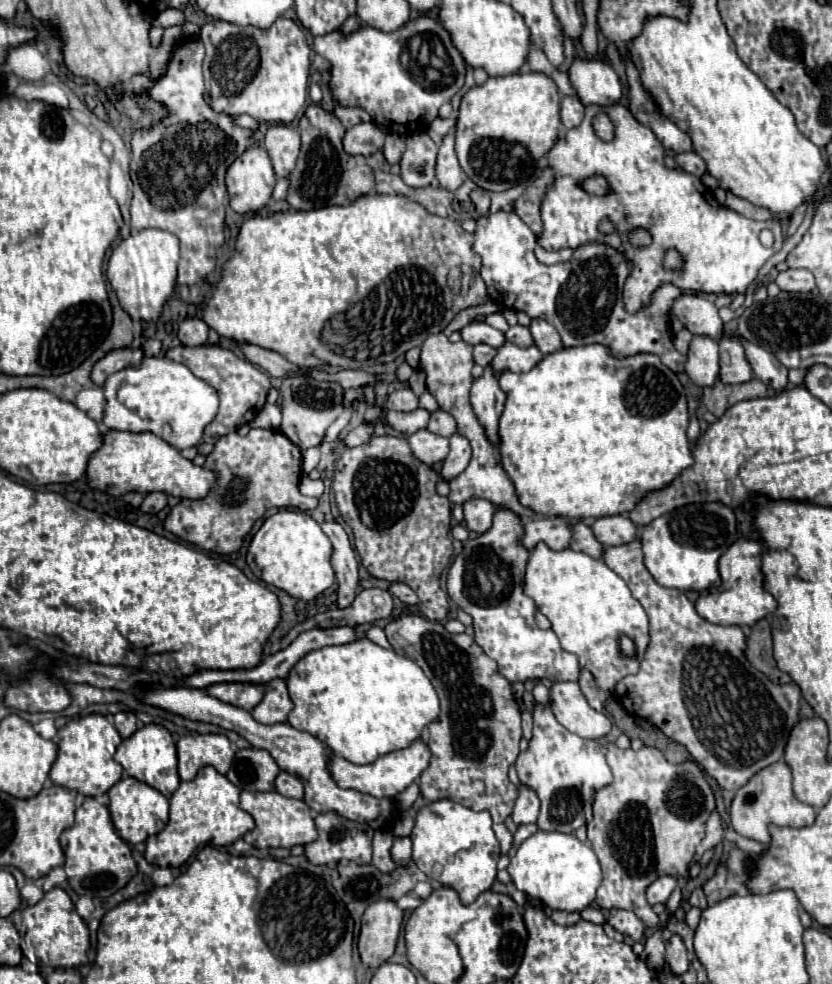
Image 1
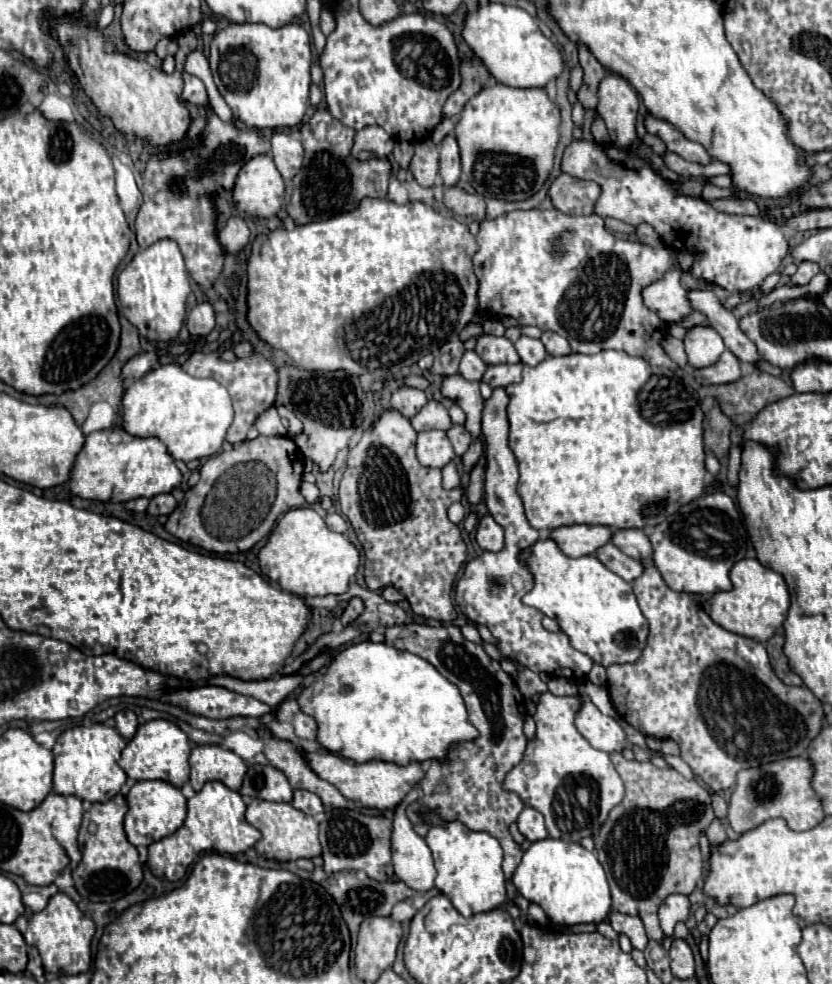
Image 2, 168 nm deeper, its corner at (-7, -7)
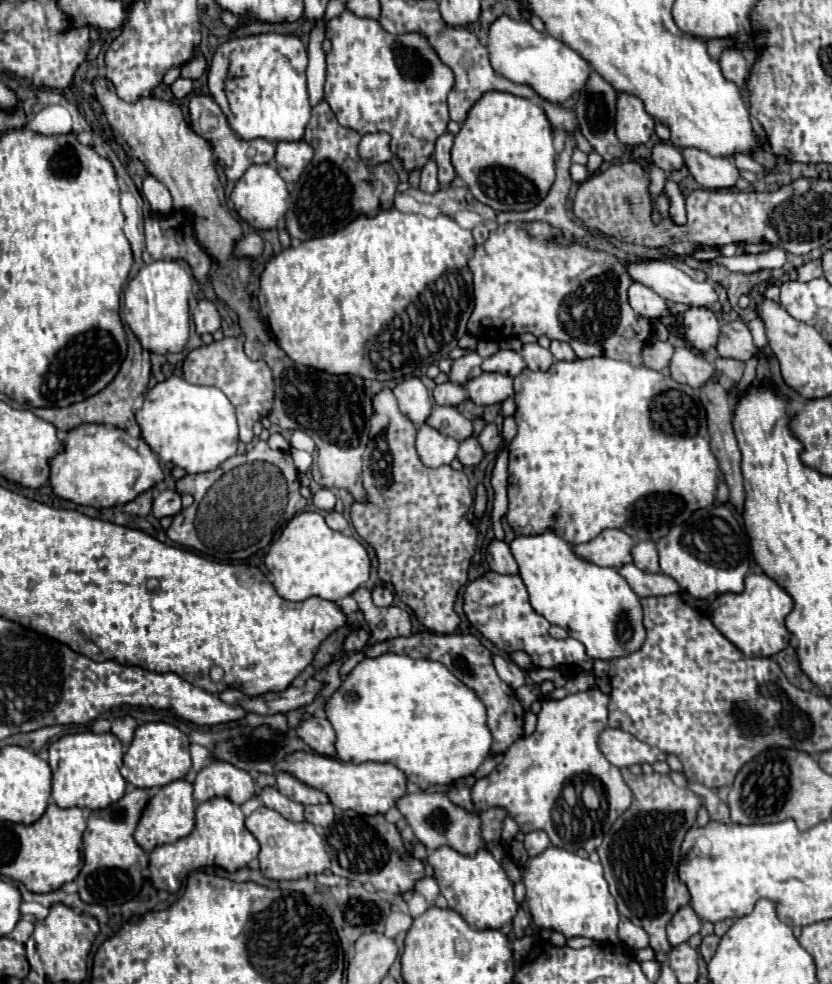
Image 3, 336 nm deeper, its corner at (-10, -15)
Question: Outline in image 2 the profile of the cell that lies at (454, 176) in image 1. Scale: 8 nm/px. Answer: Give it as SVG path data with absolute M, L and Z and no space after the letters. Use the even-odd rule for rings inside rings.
M447 135L441 143L441 167L439 173L443 177L443 183L447 187L455 185L461 175L461 163L459 163L459 147L455 141L455 135Z

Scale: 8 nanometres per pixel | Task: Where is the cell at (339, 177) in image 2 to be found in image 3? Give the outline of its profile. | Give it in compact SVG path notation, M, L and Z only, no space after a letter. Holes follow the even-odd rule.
M326 101L312 109L304 141L314 149L314 157L290 191L292 205L286 213L286 229L292 239L306 241L322 237L346 227L358 215L376 215L392 207L398 173L390 163L376 167L364 165L358 157L360 135L348 127L340 127Z

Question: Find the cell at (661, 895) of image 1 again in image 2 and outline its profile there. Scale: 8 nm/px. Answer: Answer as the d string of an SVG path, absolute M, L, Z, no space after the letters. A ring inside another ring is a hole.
M669 895L661 909L659 909L659 919L661 919L661 929L667 937L673 937L673 929L677 923L685 923L689 919L689 909L691 901L685 895Z

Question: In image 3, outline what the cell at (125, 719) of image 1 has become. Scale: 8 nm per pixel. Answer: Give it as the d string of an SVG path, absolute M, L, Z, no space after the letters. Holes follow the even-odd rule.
M122 717L122 719L114 719L112 723L112 733L124 743L124 745L130 745L132 737L134 737L134 731L136 731L136 721L132 717Z

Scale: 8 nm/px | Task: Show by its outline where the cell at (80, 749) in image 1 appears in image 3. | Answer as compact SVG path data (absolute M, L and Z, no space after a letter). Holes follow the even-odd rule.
M92 731L64 735L48 747L48 763L52 767L52 799L58 807L104 809L126 793L126 781L120 775L122 743L112 735L96 735Z

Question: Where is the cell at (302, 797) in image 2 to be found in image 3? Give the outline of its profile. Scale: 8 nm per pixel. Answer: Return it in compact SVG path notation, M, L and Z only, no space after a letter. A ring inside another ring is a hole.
M330 803L326 805L306 805L304 807L304 819L310 821L312 825L330 825L334 819L334 807Z

